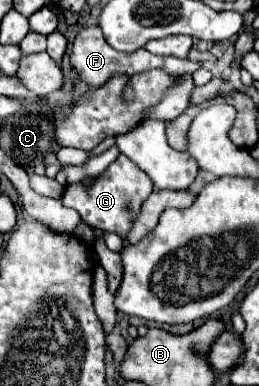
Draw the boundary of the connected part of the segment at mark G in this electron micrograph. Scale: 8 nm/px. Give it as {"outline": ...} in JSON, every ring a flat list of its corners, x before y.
{"outline":[[123,153,105,169,105,173,101,173,99,177,93,179,91,185,85,183,71,183,65,187,65,193,61,197,65,207,71,207,75,211,79,211,81,219,85,223,89,223,95,229,101,231,113,231,119,237,125,237,133,217,137,215,141,203,151,195,153,191,153,181,149,179,147,173,139,171,131,159,127,159]]}

